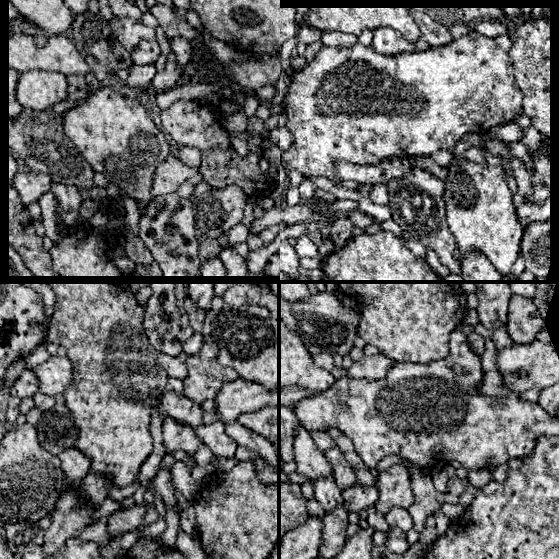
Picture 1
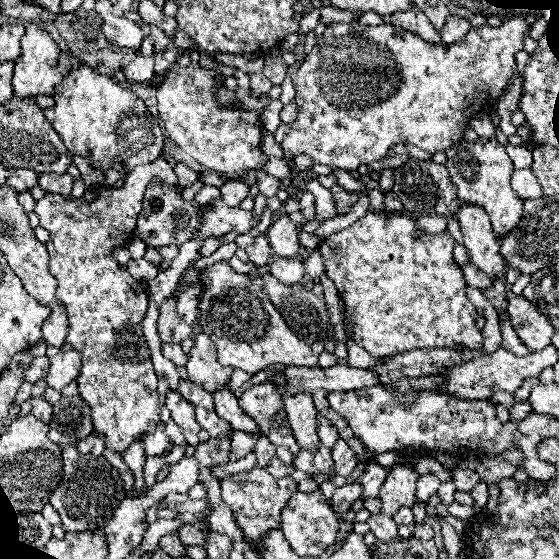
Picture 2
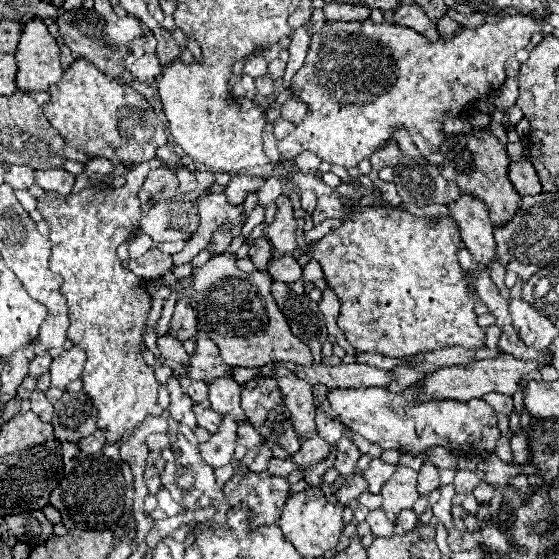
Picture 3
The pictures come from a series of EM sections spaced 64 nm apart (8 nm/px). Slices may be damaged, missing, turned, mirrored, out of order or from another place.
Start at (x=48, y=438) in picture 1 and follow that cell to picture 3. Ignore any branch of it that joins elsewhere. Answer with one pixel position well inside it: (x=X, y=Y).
(x=75, y=417)

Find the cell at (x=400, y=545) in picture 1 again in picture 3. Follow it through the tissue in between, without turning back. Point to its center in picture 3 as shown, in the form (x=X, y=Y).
(x=381, y=527)

